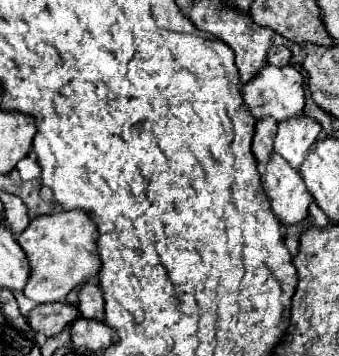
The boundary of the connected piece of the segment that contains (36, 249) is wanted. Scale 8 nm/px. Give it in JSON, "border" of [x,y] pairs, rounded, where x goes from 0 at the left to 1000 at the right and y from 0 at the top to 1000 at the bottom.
{"border":[[[248,590],[130,601],[100,612],[71,657],[59,657],[53,685],[71,697],[94,747],[94,775],[71,809],[71,831],[112,854],[189,848],[201,820],[254,798],[295,764],[283,635],[265,607],[248,601]]]}

